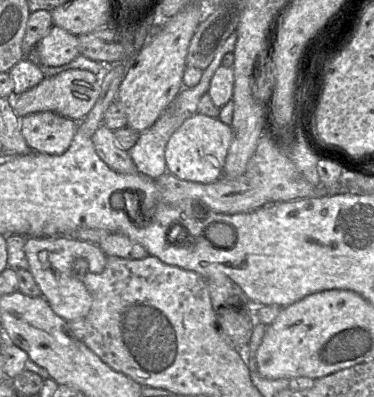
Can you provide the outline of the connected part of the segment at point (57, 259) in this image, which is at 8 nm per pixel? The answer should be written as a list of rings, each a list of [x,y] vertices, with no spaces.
[[[30,236],[26,237],[24,252],[29,263],[29,271],[53,312],[67,322],[85,318],[92,305],[92,296],[84,282],[74,274],[74,263],[77,259],[85,259],[88,263],[88,271],[93,269],[94,274],[100,274],[107,260],[101,248],[94,243],[73,237]]]

